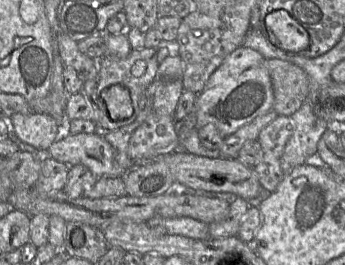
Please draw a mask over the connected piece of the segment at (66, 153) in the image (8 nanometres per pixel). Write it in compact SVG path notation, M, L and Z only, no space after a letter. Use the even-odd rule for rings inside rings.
M62 130L61 138L52 143L46 152L69 167L84 165L98 178L124 178L128 172L116 162L113 147L101 133L70 134Z

